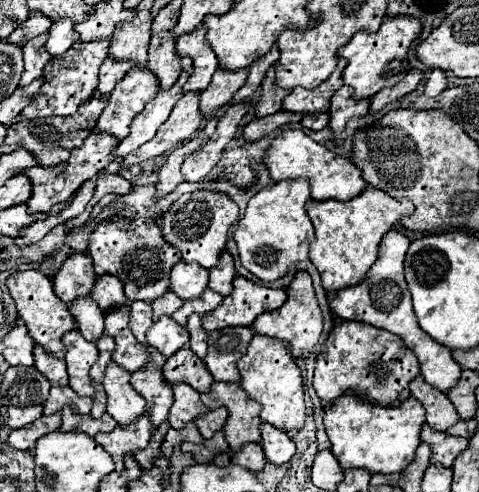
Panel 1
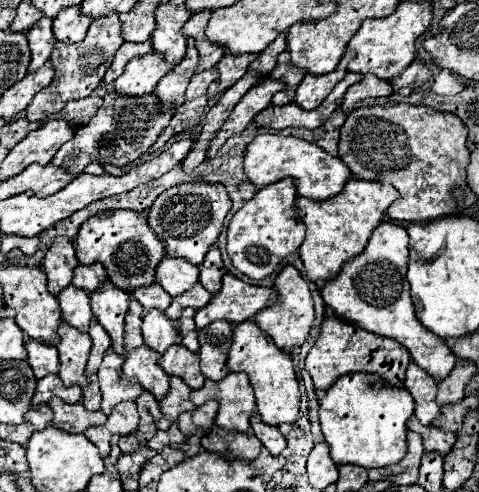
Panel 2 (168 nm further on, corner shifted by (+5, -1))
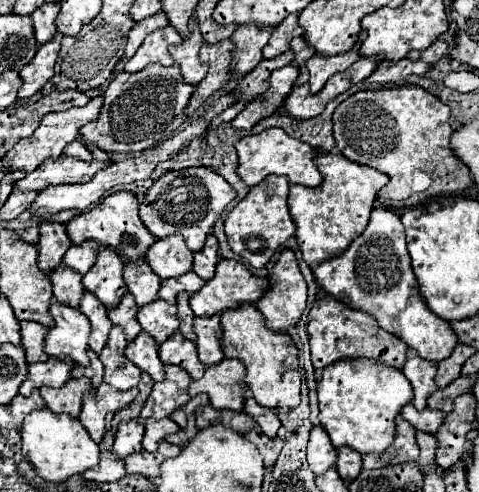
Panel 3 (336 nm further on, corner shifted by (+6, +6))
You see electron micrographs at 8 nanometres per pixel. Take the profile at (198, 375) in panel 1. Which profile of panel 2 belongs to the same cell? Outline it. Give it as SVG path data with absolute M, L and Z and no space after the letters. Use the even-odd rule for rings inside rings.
M181 344L171 346L163 356L161 356L161 368L169 376L179 376L185 380L187 386L191 388L201 388L205 382L205 376L199 370L199 356L183 348Z

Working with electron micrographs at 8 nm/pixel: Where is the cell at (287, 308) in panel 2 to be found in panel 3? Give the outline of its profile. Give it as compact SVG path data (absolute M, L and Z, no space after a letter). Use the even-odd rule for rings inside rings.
M284 249L280 253L278 261L272 267L268 281L270 281L270 289L262 295L262 299L256 301L256 309L262 313L268 329L284 333L288 327L294 327L300 321L300 315L306 309L306 293L308 293L306 281L300 273L300 267L298 267L298 261L290 249Z

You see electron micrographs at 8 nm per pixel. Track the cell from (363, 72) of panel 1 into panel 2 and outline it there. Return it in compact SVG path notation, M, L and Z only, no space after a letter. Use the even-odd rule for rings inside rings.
M401 2L391 16L365 20L347 44L347 50L355 50L355 58L349 62L347 72L371 72L381 80L397 78L415 60L415 40L429 30L431 16L433 14L429 2Z

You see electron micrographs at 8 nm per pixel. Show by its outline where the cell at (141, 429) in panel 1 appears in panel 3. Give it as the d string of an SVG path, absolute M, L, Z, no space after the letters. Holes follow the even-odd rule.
M100 383L94 391L94 395L86 397L86 401L82 401L82 413L78 415L78 419L82 421L82 425L86 427L86 431L90 433L90 437L100 443L104 437L104 417L106 413L116 413L118 409L126 407L128 403L134 401L134 397L138 395L138 389L130 389L130 391L118 391L106 383Z

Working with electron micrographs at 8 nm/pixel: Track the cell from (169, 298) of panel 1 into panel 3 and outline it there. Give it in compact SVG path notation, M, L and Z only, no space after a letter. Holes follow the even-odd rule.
M142 259L124 263L124 283L128 291L134 295L138 305L148 305L156 301L160 289L160 277L150 269L150 265Z

